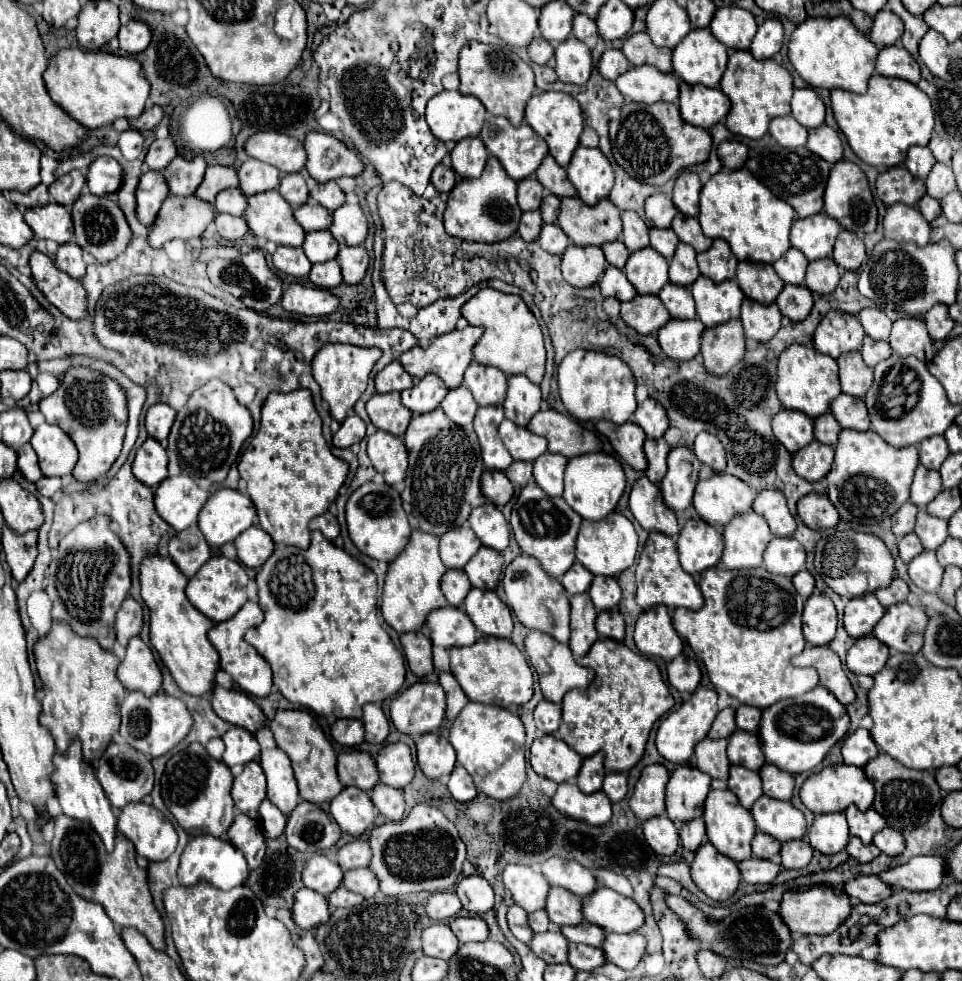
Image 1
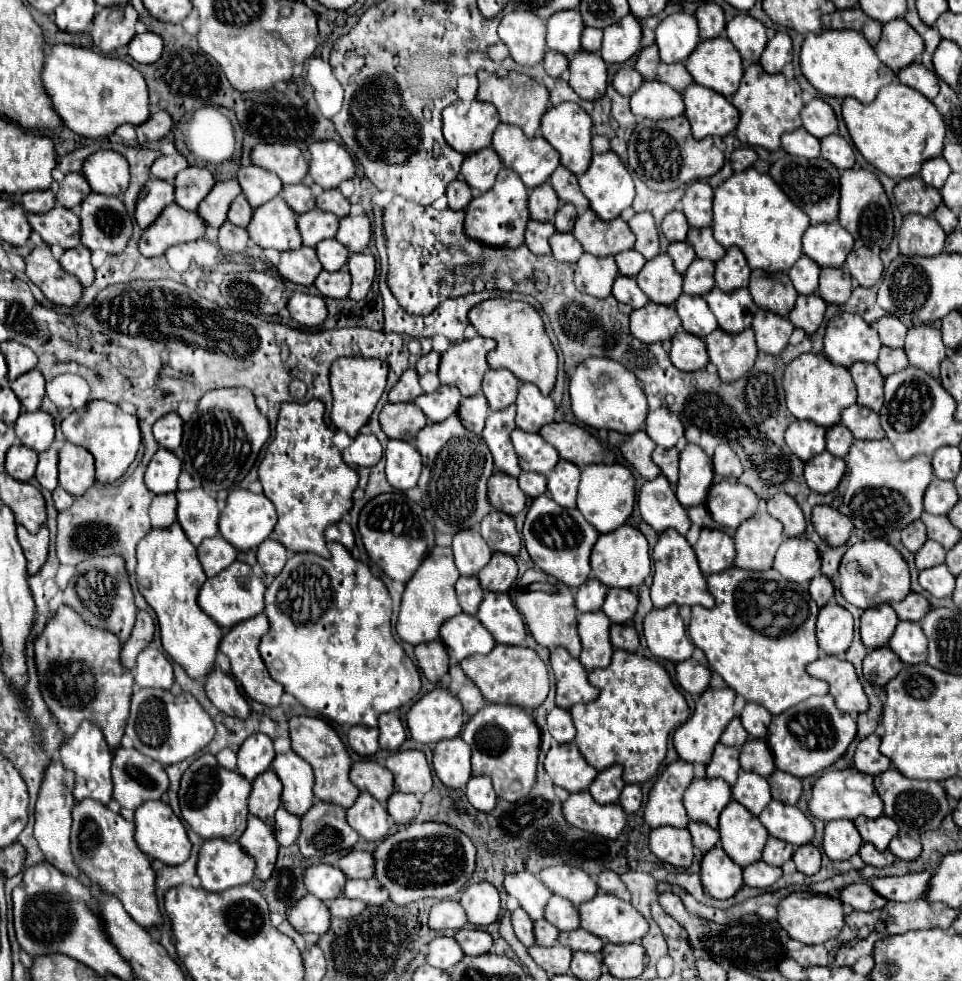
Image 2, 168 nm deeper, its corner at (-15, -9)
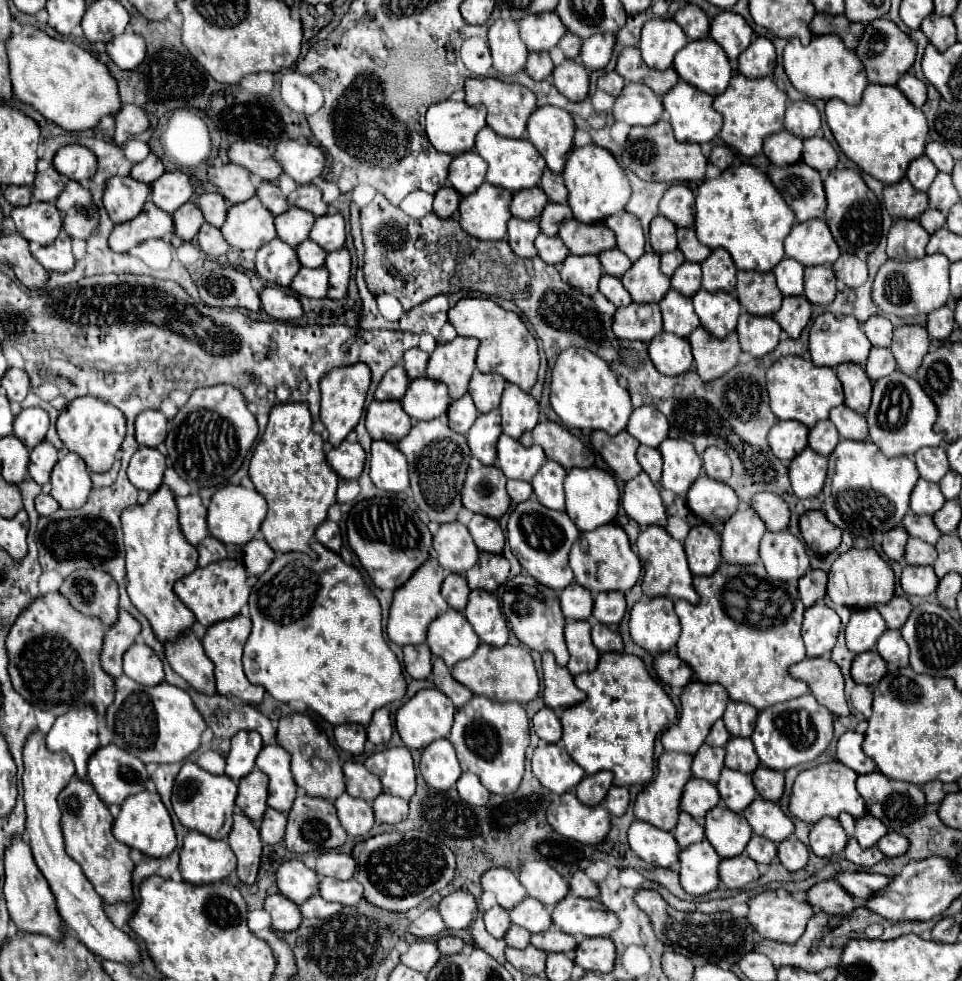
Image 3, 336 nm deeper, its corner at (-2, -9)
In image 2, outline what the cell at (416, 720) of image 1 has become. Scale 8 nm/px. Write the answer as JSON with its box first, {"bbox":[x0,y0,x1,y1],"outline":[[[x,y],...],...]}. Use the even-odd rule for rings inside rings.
{"bbox":[407,687,463,745],"outline":[[[437,687],[425,693],[407,713],[411,737],[417,743],[435,745],[443,739],[453,739],[463,729],[463,709],[455,695]]]}

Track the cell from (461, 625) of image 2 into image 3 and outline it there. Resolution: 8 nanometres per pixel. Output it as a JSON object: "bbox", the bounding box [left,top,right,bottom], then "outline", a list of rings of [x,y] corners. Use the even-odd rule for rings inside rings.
{"bbox":[426,609,480,669],"outline":[[[448,609],[430,623],[426,643],[430,651],[436,657],[444,659],[452,669],[456,661],[468,659],[476,651],[480,641],[468,619],[462,613]]]}

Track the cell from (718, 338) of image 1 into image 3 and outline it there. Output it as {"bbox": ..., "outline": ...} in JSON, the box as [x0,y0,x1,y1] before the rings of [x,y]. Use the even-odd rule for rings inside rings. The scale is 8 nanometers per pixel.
{"bbox":[688,327,742,381],"outline":[[[698,327],[688,337],[688,341],[692,345],[696,373],[702,381],[714,381],[728,373],[738,363],[738,355],[742,351],[736,333],[730,333],[724,339],[716,339],[710,337],[706,329]]]}

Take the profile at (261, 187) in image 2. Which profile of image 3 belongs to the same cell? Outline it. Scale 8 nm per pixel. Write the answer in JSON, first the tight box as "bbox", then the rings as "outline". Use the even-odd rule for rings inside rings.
{"bbox":[208,163,256,203],"outline":[[[232,163],[208,167],[208,181],[228,203],[242,203],[256,193],[256,187],[250,181],[250,173]]]}

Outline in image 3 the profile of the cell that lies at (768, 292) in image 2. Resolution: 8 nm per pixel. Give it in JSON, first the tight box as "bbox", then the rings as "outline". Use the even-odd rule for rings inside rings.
{"bbox":[736,271,784,315],"outline":[[[738,271],[736,297],[740,305],[754,315],[774,315],[784,299],[776,287],[774,273],[760,271]]]}

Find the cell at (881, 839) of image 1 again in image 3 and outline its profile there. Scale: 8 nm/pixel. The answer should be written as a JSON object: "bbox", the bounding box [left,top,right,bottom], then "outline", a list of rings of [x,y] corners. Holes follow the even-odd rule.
{"bbox":[876,833,908,857],"outline":[[[888,833],[886,837],[882,837],[882,839],[878,841],[876,847],[882,849],[882,853],[884,853],[886,857],[898,857],[898,855],[906,853],[906,849],[908,849],[908,839],[906,839],[904,835],[900,835],[900,833]]]}

